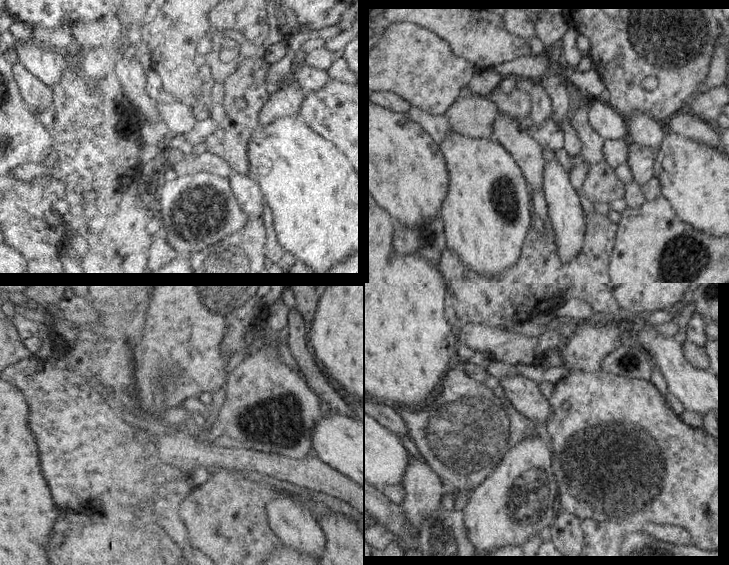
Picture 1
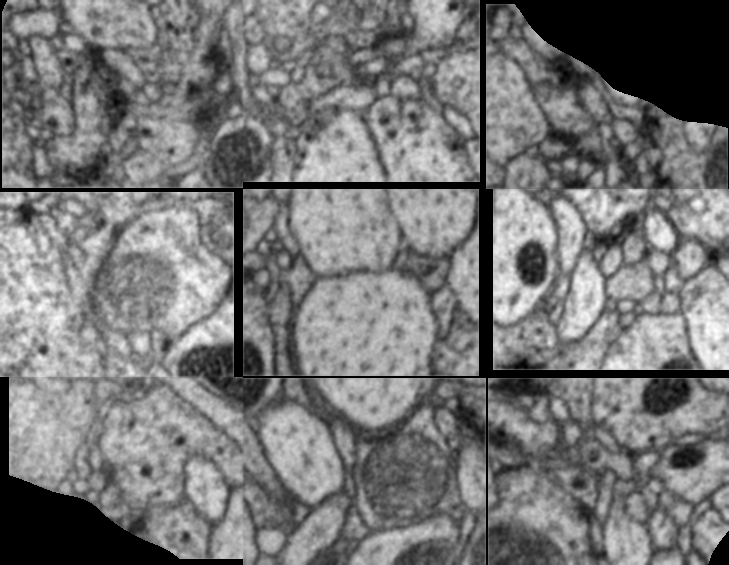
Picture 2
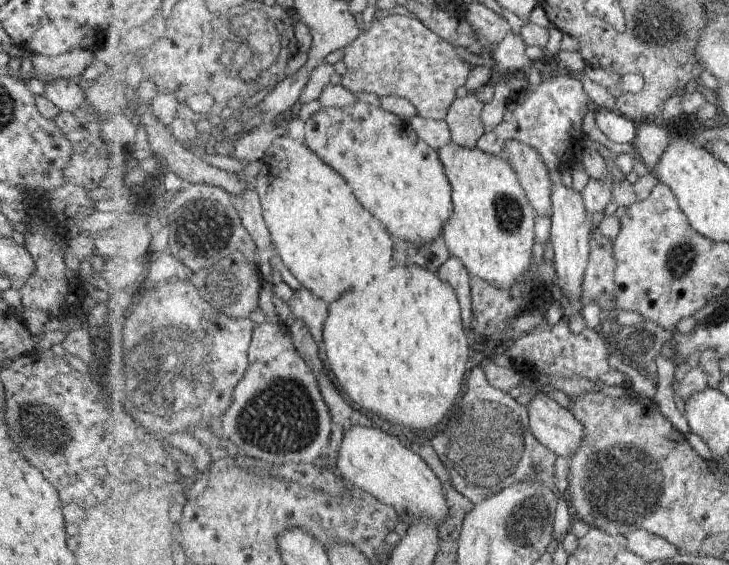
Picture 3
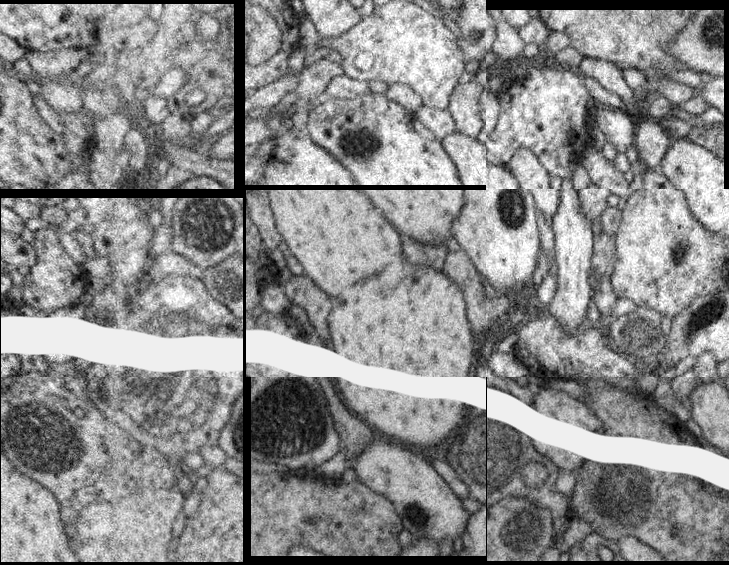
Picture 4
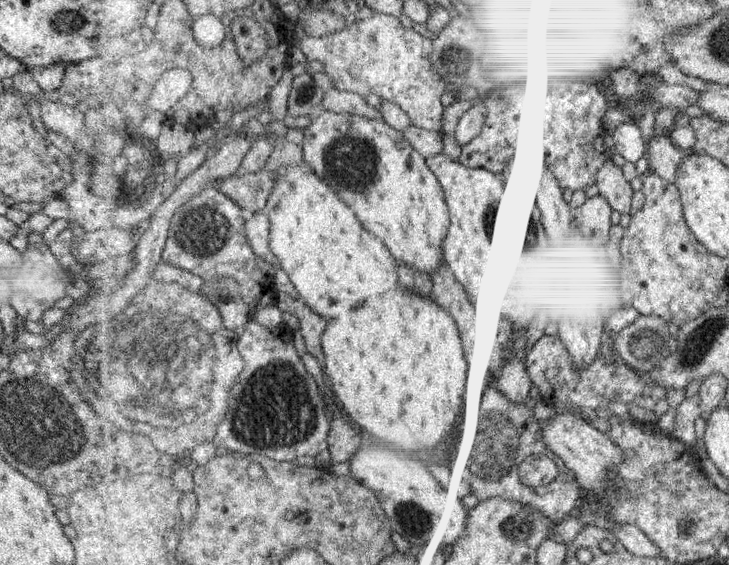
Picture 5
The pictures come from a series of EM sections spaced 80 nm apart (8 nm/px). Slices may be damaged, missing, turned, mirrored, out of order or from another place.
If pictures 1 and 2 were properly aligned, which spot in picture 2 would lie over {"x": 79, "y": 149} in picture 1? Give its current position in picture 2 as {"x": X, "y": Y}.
{"x": 170, "y": 49}

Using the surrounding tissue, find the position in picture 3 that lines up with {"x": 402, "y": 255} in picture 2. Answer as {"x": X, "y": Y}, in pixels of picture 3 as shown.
{"x": 394, "y": 240}

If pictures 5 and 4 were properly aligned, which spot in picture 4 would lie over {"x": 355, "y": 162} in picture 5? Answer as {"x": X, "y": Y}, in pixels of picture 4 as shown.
{"x": 366, "y": 147}

